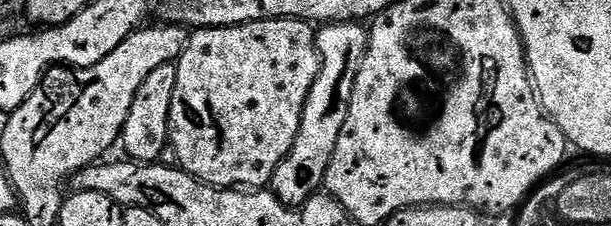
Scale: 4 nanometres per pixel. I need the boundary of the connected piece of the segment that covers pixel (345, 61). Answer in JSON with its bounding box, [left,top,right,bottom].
[268,22,368,208]

